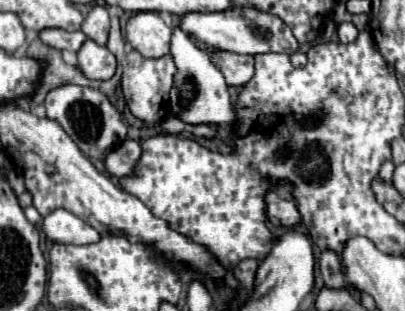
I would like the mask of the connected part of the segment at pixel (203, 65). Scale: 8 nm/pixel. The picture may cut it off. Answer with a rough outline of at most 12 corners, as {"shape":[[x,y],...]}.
{"shape":[[174,20],[170,112],[234,128],[220,70]]}

